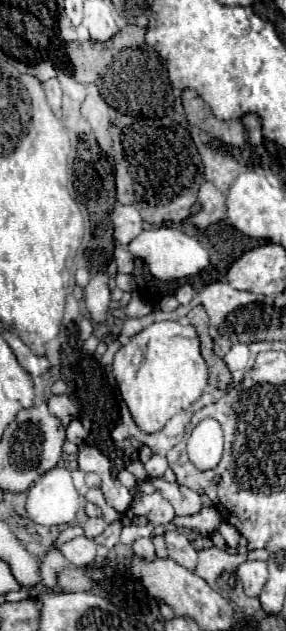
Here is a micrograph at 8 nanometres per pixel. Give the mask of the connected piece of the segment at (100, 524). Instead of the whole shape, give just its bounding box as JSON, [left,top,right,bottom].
[83,517,107,537]

